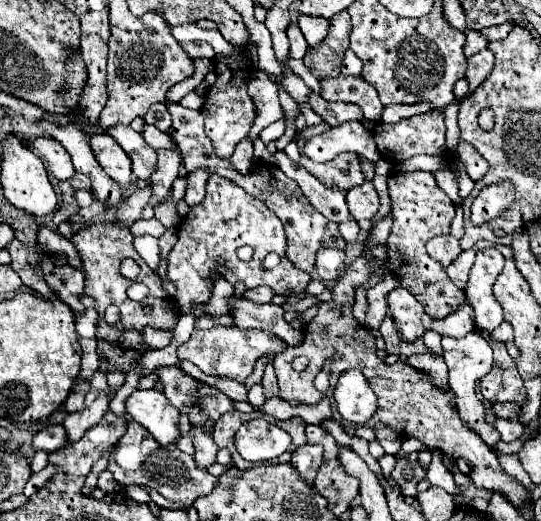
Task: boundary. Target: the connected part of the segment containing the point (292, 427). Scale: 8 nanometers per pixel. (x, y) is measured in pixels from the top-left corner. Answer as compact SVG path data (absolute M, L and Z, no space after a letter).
M266 417L266 419L272 421L272 423L276 423L278 427L282 427L284 431L290 433L290 437L292 437L292 445L290 445L288 453L294 453L296 447L300 447L300 445L306 443L306 435L304 435L304 427L306 427L306 423L304 423L300 417L292 417L292 419L286 419L286 421L276 421L276 419L272 419L272 417Z

